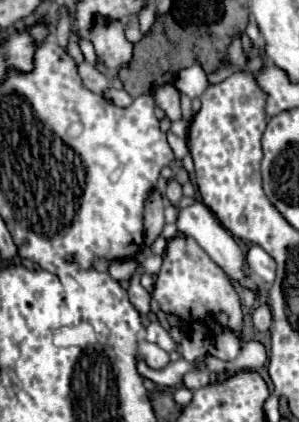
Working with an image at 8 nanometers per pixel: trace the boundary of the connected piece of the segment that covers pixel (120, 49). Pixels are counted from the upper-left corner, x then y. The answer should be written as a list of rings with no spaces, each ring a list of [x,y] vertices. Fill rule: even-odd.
[[[95,16],[93,26],[87,32],[97,56],[109,70],[119,70],[127,66],[133,56],[133,44],[127,42],[123,34],[123,24],[119,20],[109,20],[105,16]]]

